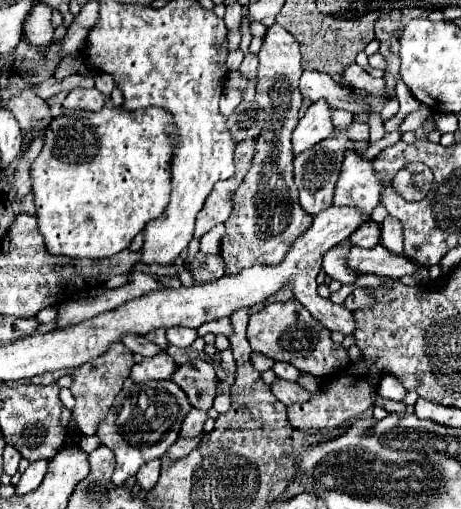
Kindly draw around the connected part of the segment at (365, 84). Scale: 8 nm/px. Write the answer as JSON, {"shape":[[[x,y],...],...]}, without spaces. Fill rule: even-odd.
{"shape":[[[353,64],[353,66],[347,66],[345,72],[343,72],[343,82],[361,90],[361,92],[367,92],[367,94],[385,94],[385,82],[383,78],[373,78],[369,76],[361,66]]]}

